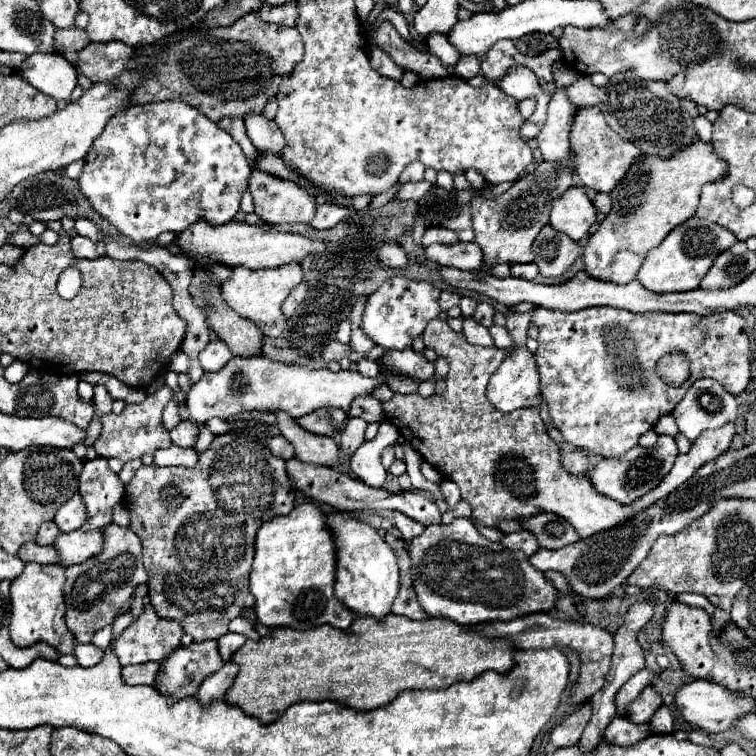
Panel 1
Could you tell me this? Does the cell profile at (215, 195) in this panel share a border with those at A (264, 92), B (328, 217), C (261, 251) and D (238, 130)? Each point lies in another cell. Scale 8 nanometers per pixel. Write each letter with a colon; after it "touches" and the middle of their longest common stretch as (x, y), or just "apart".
A: touches (179, 101)
B: apart
C: touches (205, 222)
D: touches (236, 142)

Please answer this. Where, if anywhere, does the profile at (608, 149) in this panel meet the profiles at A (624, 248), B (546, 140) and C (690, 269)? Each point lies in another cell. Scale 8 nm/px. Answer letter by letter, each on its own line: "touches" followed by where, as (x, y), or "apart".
A: touches (627, 173)
B: touches (569, 140)
C: apart

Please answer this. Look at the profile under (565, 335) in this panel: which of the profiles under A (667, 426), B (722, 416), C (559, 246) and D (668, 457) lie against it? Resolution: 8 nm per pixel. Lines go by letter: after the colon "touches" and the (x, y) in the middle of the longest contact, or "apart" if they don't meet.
A: touches (659, 418)
B: touches (700, 379)
C: apart
D: touches (607, 457)

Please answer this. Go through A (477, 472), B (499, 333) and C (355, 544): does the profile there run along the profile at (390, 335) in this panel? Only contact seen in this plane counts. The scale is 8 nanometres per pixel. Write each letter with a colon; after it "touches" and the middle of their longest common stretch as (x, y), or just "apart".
A: touches (428, 323)
B: apart
C: apart

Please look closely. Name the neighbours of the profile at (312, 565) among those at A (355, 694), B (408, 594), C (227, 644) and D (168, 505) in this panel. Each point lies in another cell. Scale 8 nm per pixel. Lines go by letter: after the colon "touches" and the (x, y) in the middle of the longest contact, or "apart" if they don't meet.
A: touches (315, 626)
B: apart
C: apart
D: touches (254, 552)

